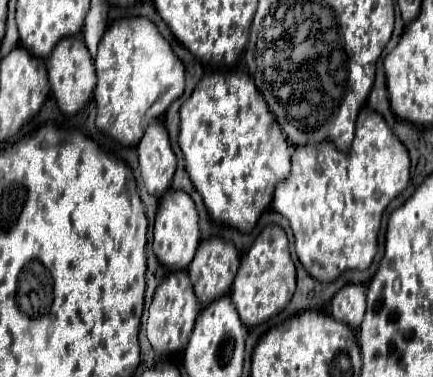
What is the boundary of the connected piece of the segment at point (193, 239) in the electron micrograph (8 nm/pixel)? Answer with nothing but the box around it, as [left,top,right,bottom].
[153,189,199,271]

